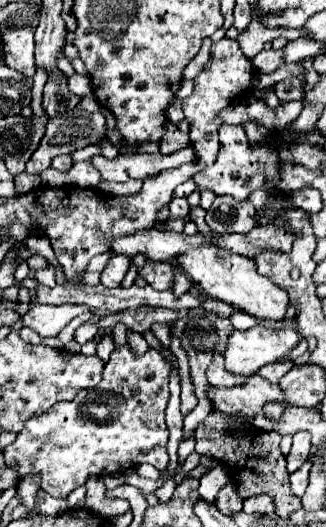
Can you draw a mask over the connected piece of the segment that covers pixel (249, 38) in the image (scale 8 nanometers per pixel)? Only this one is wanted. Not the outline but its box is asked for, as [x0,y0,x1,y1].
[238,18,300,60]

